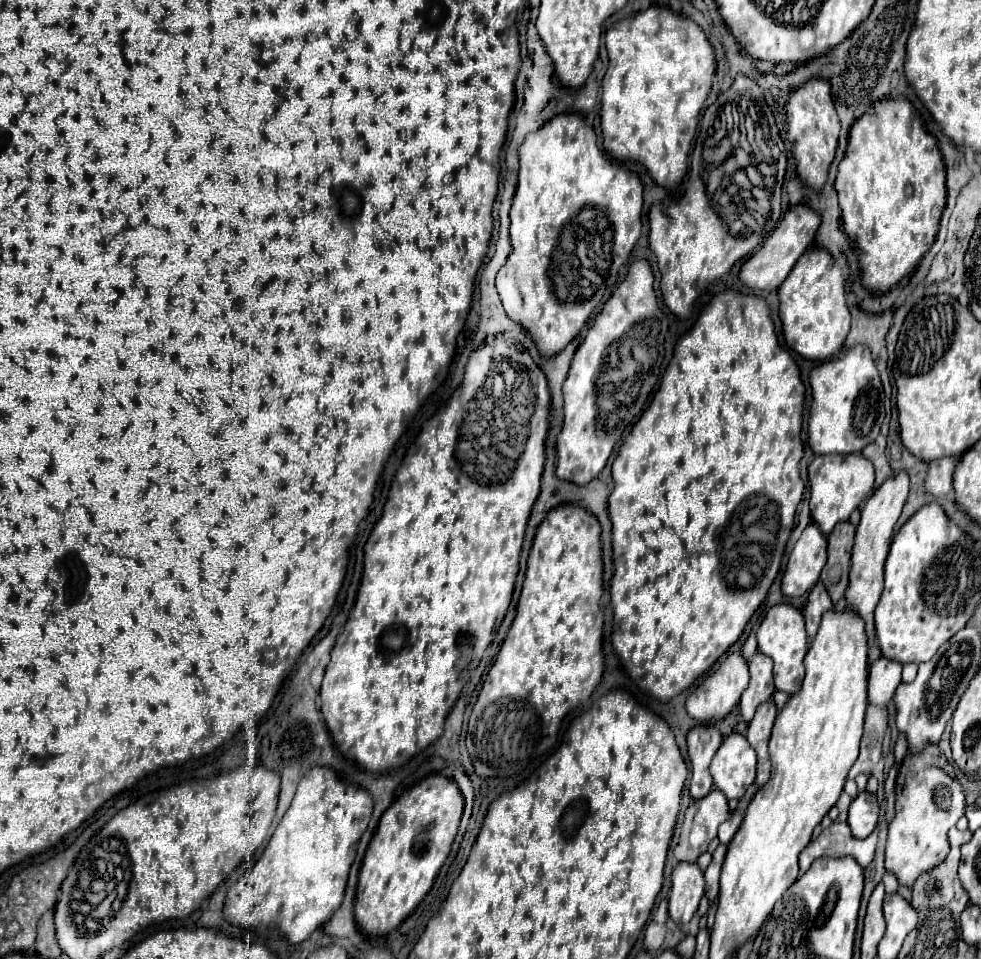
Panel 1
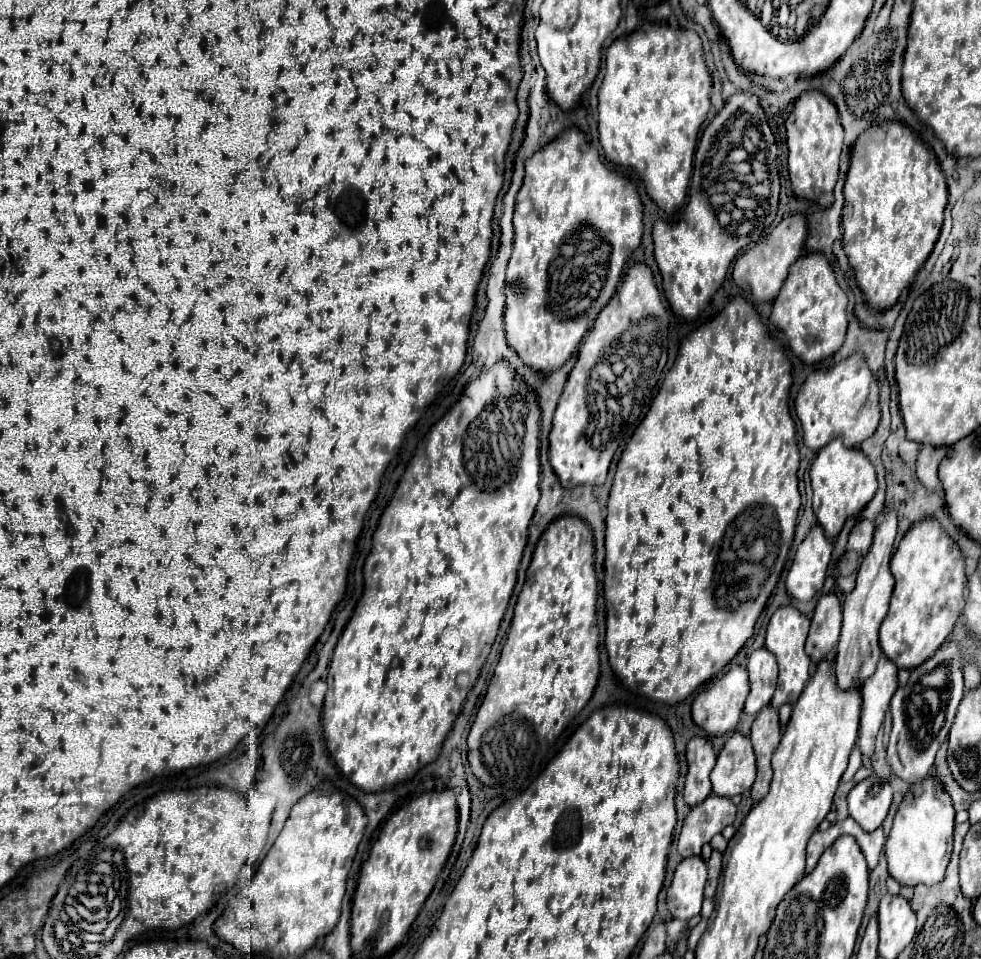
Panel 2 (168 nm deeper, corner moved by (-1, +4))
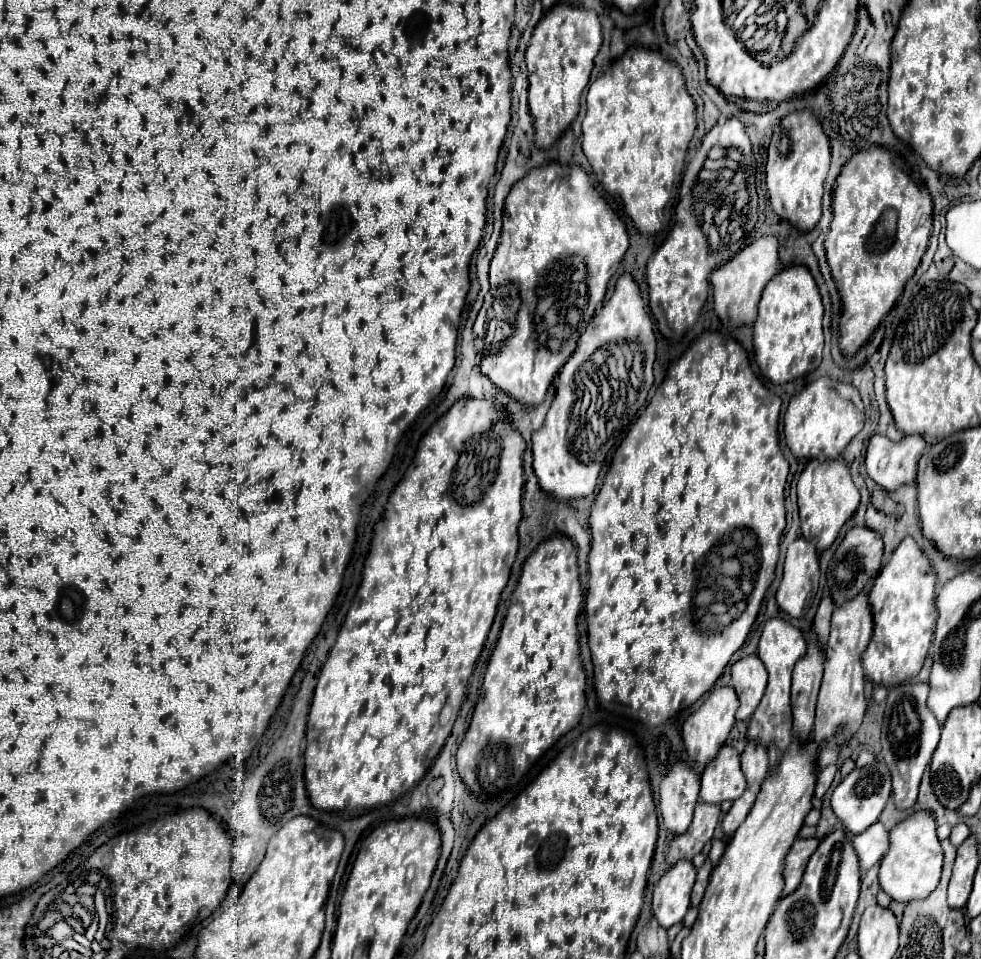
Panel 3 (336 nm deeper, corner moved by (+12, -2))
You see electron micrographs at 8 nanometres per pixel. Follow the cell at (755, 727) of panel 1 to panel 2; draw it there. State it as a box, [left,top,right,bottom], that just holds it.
[751,705,781,801]

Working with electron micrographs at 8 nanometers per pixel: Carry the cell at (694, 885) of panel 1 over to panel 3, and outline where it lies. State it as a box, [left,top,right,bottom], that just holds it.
[652,861,696,929]

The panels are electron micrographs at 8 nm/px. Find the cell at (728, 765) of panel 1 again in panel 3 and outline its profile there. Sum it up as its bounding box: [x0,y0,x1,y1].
[700,745,746,803]

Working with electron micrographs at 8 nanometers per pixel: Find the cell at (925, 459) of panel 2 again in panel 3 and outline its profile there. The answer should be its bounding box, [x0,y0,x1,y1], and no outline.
[864,435,926,491]

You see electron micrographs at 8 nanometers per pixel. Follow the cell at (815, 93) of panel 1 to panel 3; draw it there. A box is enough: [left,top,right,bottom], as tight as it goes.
[768,111,830,233]

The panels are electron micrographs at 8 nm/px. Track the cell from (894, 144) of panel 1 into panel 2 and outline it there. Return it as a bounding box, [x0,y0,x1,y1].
[843,123,947,309]

